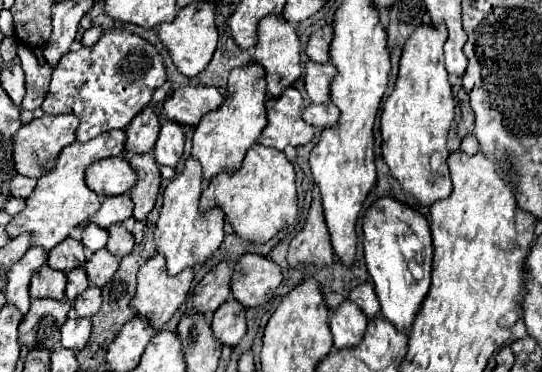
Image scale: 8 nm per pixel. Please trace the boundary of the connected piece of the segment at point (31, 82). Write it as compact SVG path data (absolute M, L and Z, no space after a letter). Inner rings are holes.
M22 44L18 46L18 58L22 60L22 68L26 72L26 96L24 96L22 108L36 110L46 98L52 70L48 64L40 66L36 54L30 52L28 46L22 46Z

